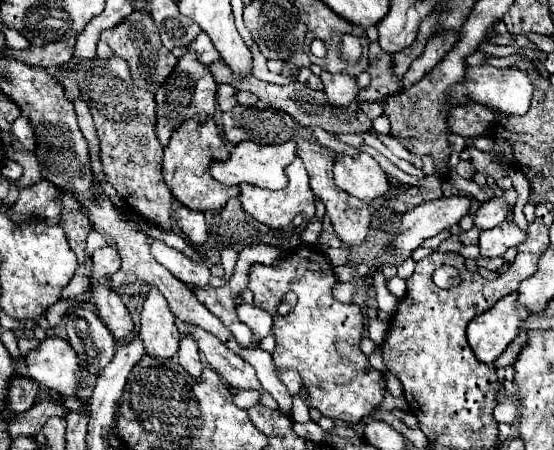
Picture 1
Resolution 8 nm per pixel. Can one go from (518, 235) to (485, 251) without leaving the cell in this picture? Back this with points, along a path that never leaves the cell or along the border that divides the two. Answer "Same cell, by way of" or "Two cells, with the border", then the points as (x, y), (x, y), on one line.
Same cell, by way of (498, 242)

